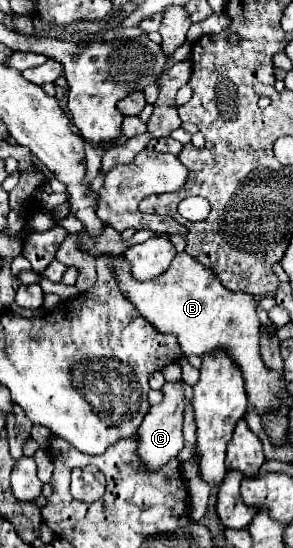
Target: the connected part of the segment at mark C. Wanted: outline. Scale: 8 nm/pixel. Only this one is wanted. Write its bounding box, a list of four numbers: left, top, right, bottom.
[138,382,184,472]

